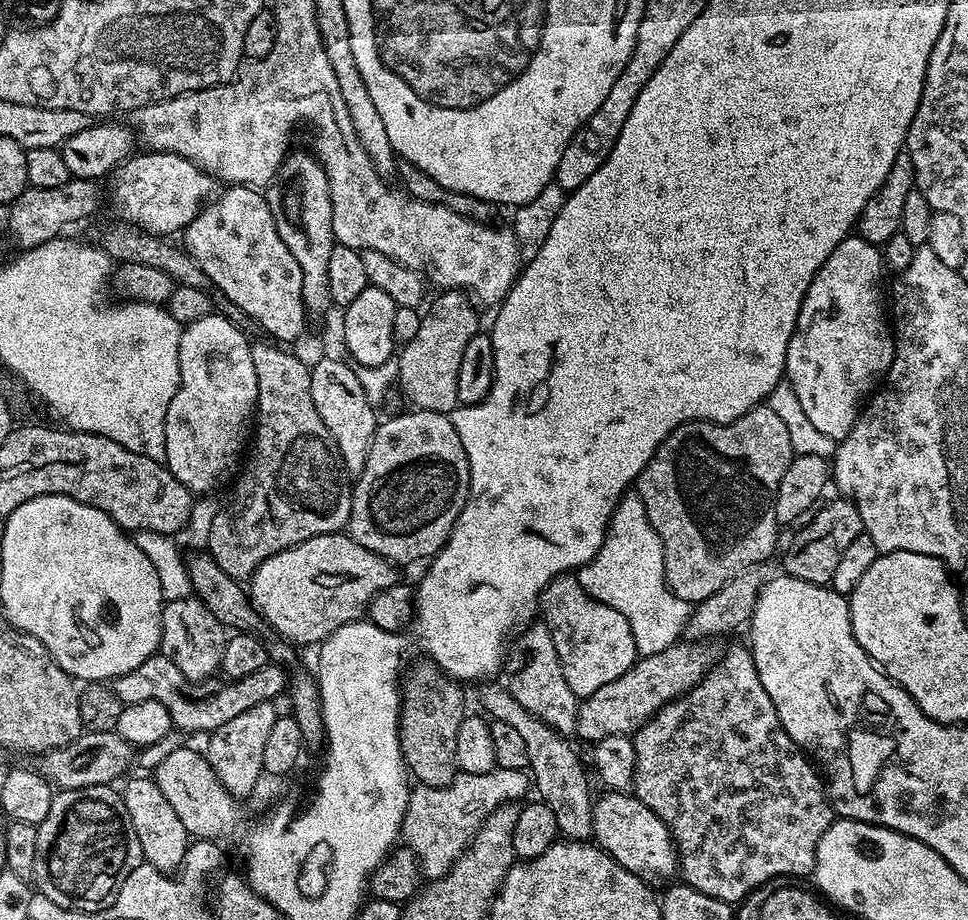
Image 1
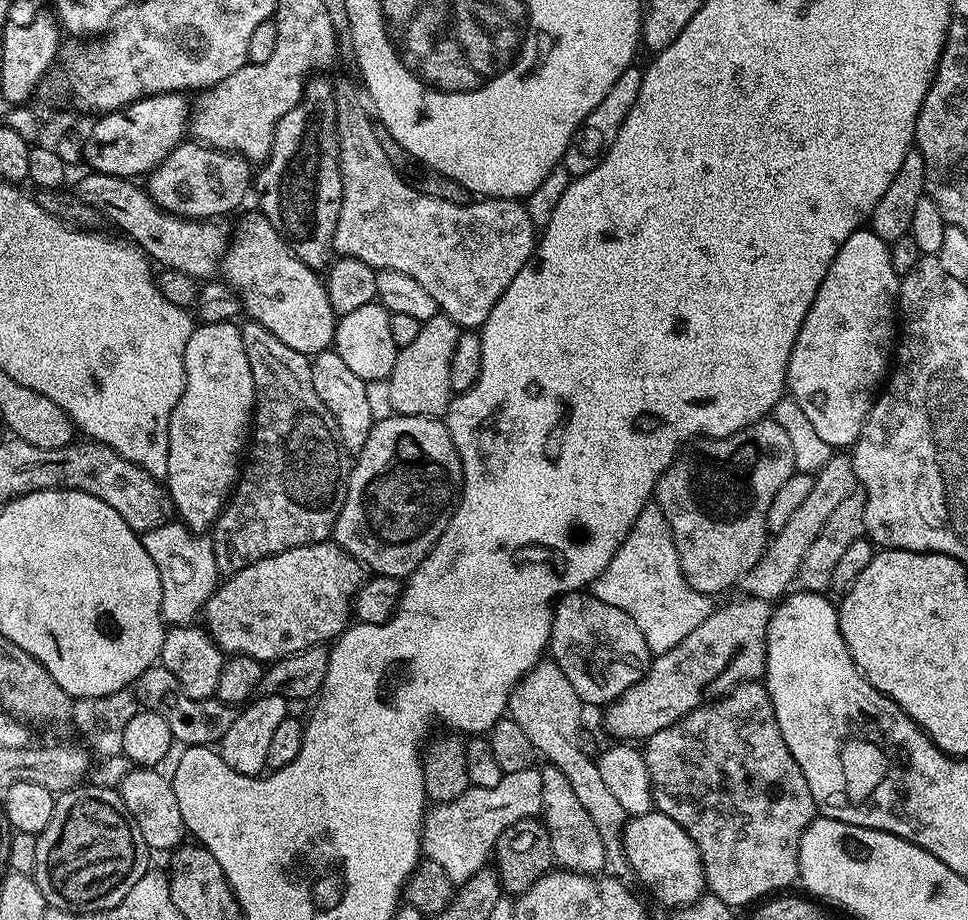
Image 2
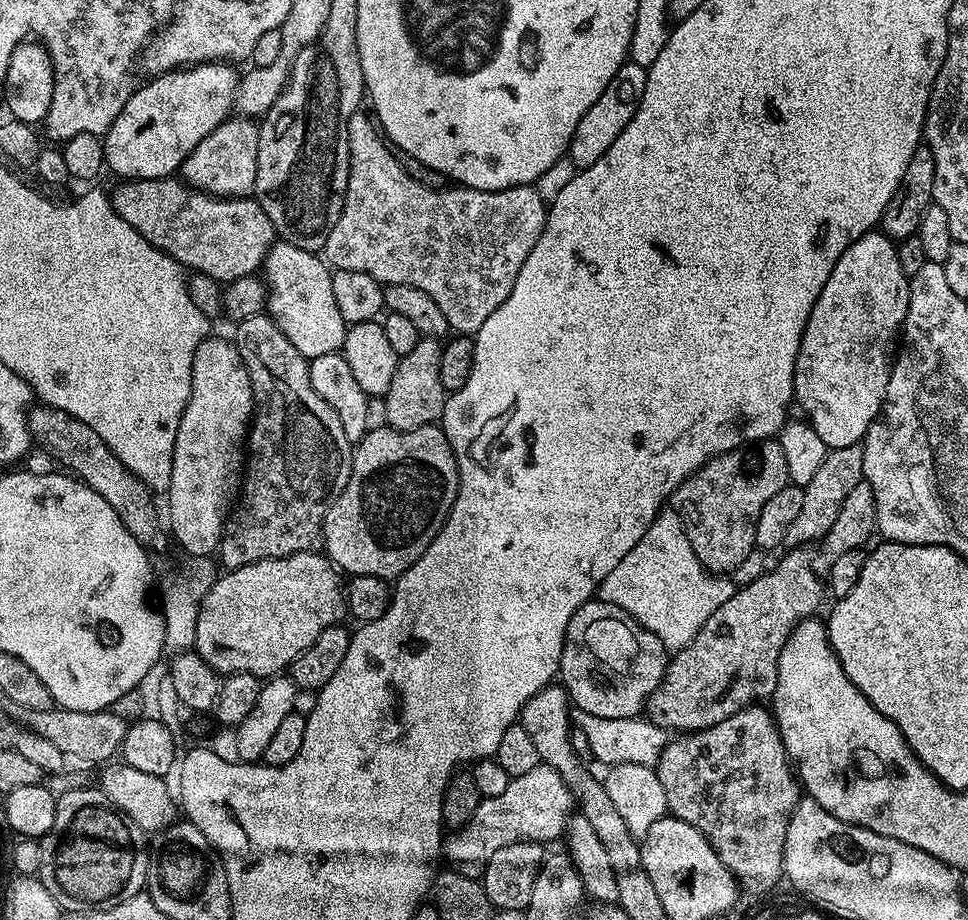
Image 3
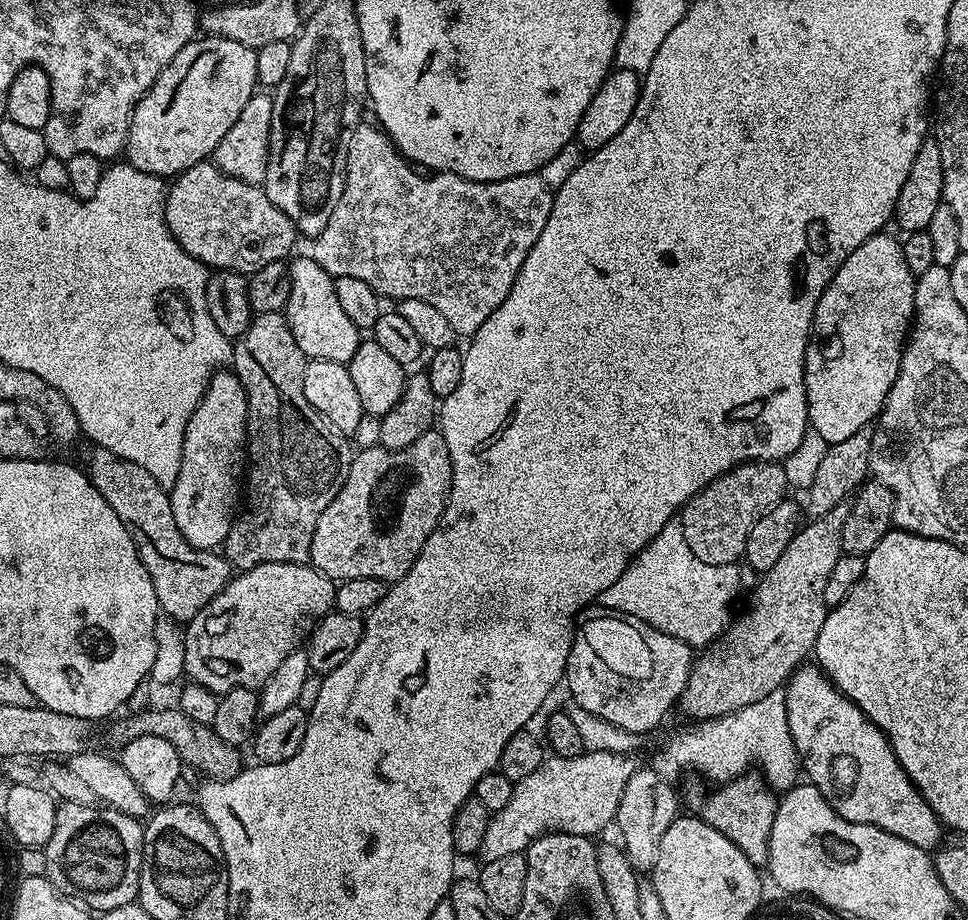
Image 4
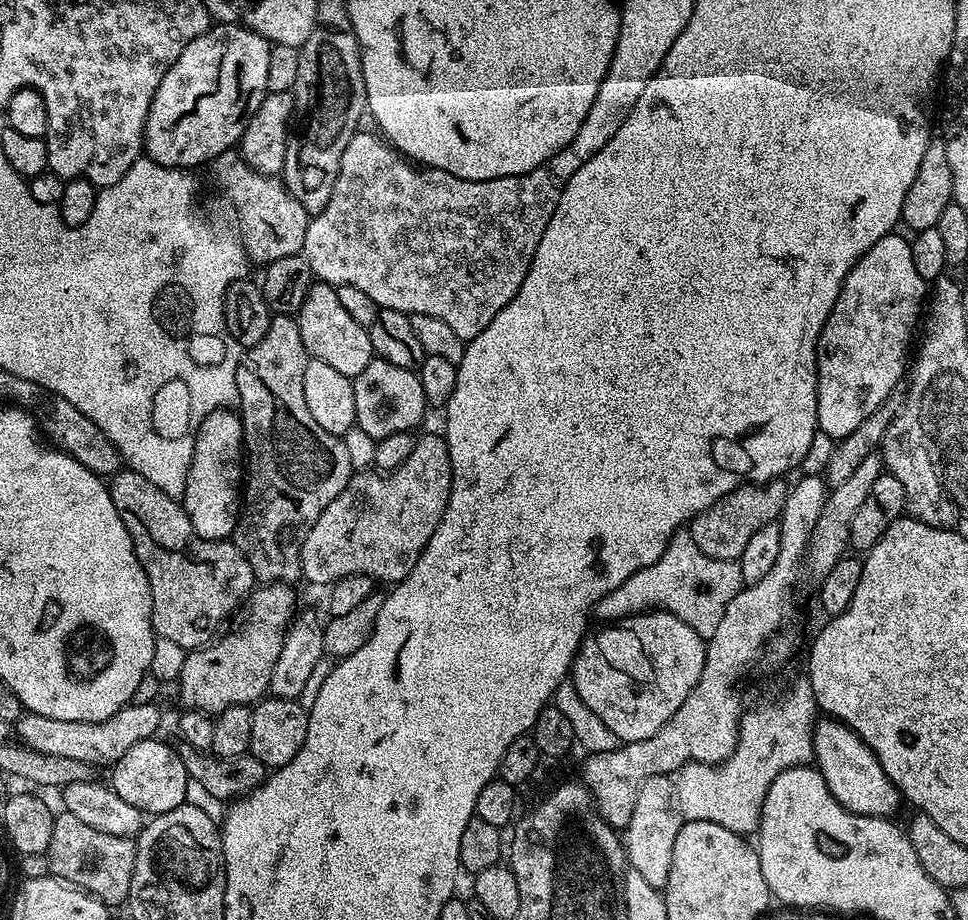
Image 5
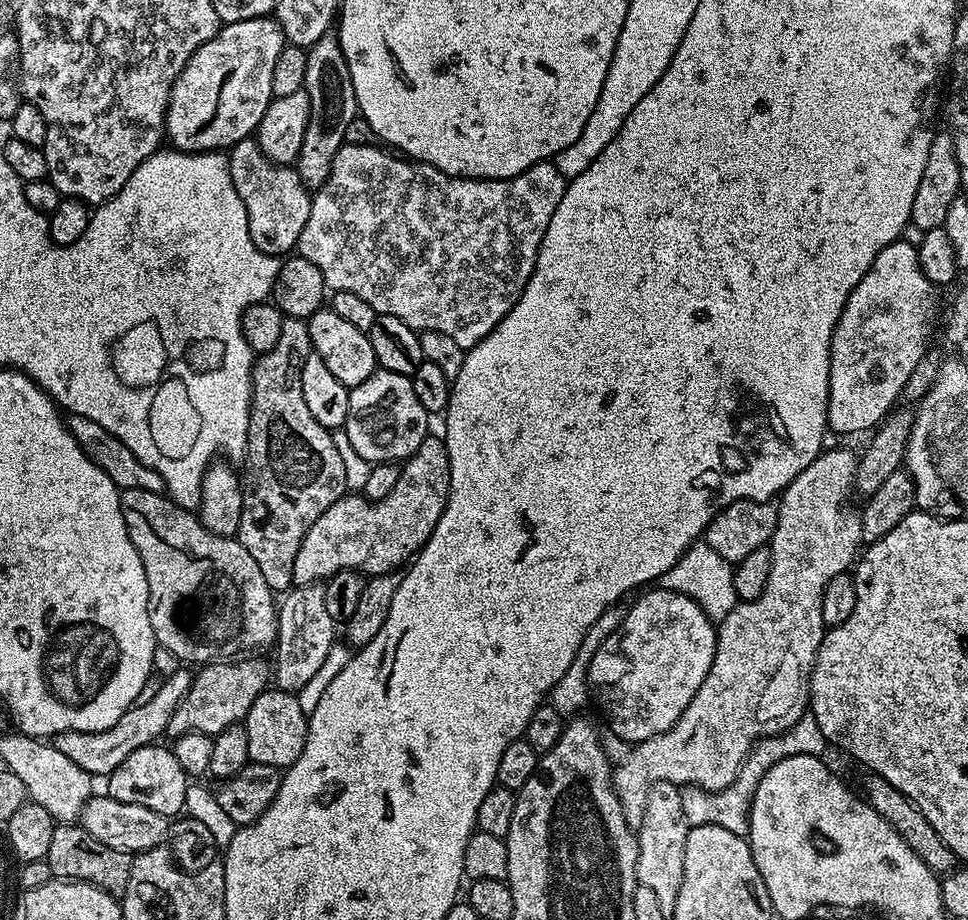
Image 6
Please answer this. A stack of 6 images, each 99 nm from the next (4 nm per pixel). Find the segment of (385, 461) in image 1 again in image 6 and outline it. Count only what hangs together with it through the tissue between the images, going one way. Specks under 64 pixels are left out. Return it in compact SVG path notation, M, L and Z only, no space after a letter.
M429 434L422 446L418 446L416 453L403 461L398 483L394 490L390 490L390 494L386 494L381 500L373 501L363 494L345 494L334 502L334 506L327 508L322 518L318 518L314 526L310 526L310 530L306 530L306 538L302 538L302 546L298 546L298 558L294 558L293 585L323 582L336 572L347 568L362 572L368 578L403 569L434 534L434 526L438 526L438 518L442 518L444 513L449 490L448 451L439 435Z

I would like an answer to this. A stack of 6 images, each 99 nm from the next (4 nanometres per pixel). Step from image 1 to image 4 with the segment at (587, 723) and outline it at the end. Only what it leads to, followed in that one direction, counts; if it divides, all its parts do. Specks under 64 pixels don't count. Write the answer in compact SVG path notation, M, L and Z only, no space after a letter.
M842 503L828 514L809 519L797 531L790 546L786 546L786 554L782 554L778 563L757 579L760 581L752 592L752 605L725 627L715 646L695 657L688 684L678 701L679 711L684 711L692 722L718 720L726 714L742 710L742 706L750 706L750 702L766 698L766 694L781 691L787 685L789 676L813 655L818 630L822 630L822 622L826 622L830 611L826 606L826 581L830 578L830 570L834 570L834 562L845 555L842 530L846 527L847 513L848 504Z

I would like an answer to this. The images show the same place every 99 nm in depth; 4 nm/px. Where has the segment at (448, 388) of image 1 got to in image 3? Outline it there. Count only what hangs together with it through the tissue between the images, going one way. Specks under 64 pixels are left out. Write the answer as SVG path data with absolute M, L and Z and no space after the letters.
M421 338L410 354L397 359L390 390L382 398L386 406L387 427L399 432L418 430L427 424L436 424L443 417L446 393L442 377L438 375L441 347L439 339Z

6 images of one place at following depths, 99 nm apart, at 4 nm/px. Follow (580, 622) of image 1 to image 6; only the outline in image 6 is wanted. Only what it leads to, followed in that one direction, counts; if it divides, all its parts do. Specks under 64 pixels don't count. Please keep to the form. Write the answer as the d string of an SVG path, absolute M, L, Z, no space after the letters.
M652 586L637 596L640 597L632 605L627 605L624 619L610 638L598 646L598 654L594 654L588 667L588 686L594 693L594 700L608 715L610 732L625 742L649 740L675 726L706 674L710 674L718 631L714 621L686 594Z

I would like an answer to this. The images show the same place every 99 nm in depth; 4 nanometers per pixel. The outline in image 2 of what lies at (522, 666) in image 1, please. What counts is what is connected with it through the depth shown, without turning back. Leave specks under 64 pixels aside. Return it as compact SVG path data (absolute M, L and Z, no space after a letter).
M542 658L529 672L514 686L508 695L507 715L518 722L518 727L530 738L537 753L544 756L551 767L562 770L566 774L574 794L582 802L586 814L594 821L598 835L602 837L602 850L606 850L604 863L607 875L617 878L628 878L633 875L632 867L628 865L626 850L624 849L624 826L629 816L622 810L622 805L614 798L614 793L606 787L606 781L598 770L596 760L586 758L578 747L578 734L581 732L580 719L586 711L585 705L578 698L574 686L570 686L570 678L562 674L556 661Z

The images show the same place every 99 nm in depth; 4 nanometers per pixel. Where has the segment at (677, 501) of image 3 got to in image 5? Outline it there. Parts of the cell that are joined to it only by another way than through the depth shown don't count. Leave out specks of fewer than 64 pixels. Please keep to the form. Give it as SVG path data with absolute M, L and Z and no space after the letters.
M783 479L770 480L766 484L745 482L704 512L698 513L690 521L690 531L698 550L710 558L739 561L750 537L762 530L762 526L773 523L784 509L784 500L788 496L788 488L784 483Z

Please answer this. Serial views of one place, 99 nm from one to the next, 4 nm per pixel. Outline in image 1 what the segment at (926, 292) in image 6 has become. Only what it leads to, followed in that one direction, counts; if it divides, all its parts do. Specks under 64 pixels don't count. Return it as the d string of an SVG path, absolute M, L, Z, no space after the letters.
M849 234L845 240L838 242L838 246L834 246L834 254L830 254L830 258L826 258L826 262L822 262L818 274L814 274L814 278L810 282L810 290L806 290L798 314L796 329L790 338L790 346L786 350L786 366L784 367L786 383L794 390L794 394L798 394L798 402L802 402L802 410L806 413L806 418L810 418L810 423L822 434L826 434L826 438L837 442L844 440L846 434L850 434L856 417L862 411L862 405L877 391L878 385L887 377L888 367L892 365L892 360L896 356L894 328L890 323L889 313L886 311L886 288L880 285L884 276L886 277L886 265L881 249L877 245L866 242L858 234Z

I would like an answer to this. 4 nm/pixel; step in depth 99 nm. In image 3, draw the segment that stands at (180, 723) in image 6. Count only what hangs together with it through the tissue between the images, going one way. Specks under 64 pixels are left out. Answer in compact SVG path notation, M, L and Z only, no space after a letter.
M309 550L273 560L259 560L225 571L225 576L217 575L200 603L194 651L221 677L245 672L271 678L283 673L294 658L312 645L322 630L337 623L341 619L340 612L342 616L345 611L341 573L327 555L317 552Z

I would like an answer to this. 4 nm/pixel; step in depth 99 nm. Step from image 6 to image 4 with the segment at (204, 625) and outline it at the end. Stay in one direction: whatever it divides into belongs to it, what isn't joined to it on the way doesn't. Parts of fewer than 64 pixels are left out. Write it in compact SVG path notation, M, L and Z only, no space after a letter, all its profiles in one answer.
M89 447L86 475L92 484L110 502L110 510L122 518L130 538L140 551L142 562L154 582L156 607L167 619L187 622L212 601L228 585L234 569L219 551L203 552L190 546L174 522L172 497L142 466L126 462L110 454L110 450Z

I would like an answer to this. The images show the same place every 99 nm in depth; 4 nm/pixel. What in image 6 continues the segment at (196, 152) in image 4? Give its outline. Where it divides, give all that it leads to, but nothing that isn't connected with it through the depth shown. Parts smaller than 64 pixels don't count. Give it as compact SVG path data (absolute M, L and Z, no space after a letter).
M255 16L225 23L186 62L172 87L164 115L167 143L178 152L227 150L255 133L274 98L270 82L274 62L284 49L284 31L275 19Z

